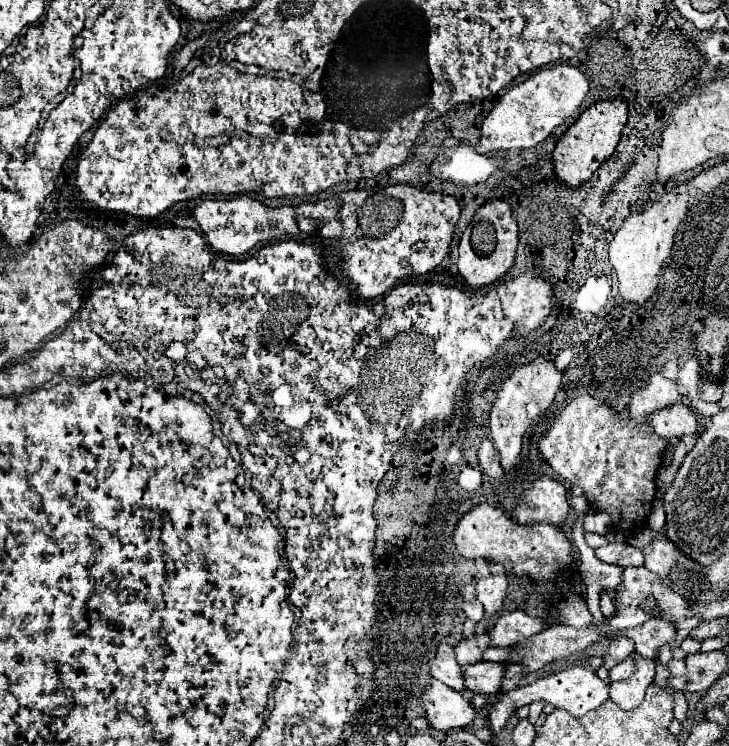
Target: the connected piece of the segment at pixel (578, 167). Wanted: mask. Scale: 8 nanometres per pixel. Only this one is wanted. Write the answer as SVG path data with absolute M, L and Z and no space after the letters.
M620 97L606 99L606 101L596 101L590 105L570 127L568 131L560 137L554 149L554 169L556 175L568 183L570 187L578 187L584 181L592 177L592 173L614 153L622 129L628 119L628 103Z

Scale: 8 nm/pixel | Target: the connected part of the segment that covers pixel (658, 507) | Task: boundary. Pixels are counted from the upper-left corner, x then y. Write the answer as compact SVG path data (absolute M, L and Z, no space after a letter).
M654 499L654 505L652 505L652 511L650 511L650 517L646 519L646 525L650 529L664 529L664 507L662 507L662 501Z

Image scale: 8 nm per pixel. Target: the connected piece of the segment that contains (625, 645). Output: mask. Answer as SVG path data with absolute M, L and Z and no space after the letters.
M620 635L620 637L616 637L616 639L610 641L608 653L612 657L616 657L618 661L624 661L632 651L634 651L634 641L630 637L626 637L626 635Z

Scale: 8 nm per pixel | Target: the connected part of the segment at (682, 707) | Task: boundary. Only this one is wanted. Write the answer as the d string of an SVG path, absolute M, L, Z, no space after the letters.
M672 689L674 691L674 699L676 699L676 705L674 705L674 715L686 725L686 709L688 709L688 703L686 703L686 697L684 697L684 693L680 693L680 691L676 691L676 689Z

